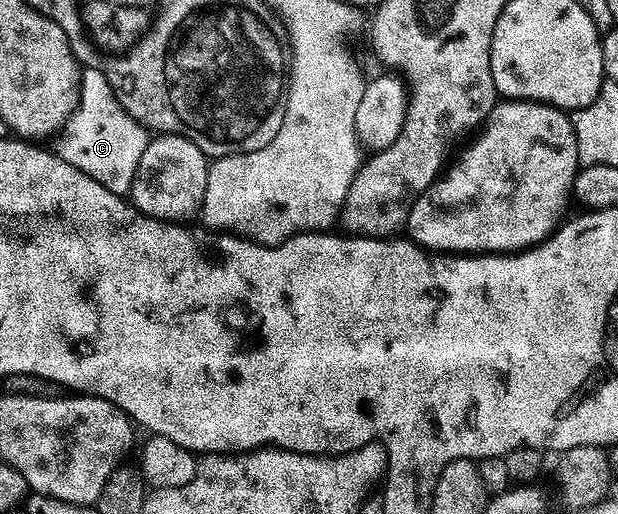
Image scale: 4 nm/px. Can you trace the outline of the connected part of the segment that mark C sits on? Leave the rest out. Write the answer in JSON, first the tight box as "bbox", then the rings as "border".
{"bbox":[57,66,149,196],"border":[[[84,66],[79,81],[79,104],[67,118],[58,139],[57,153],[69,161],[69,165],[81,169],[81,173],[89,173],[89,177],[101,181],[105,189],[126,196],[138,167],[141,145],[148,142],[149,132],[119,104],[112,80],[107,80],[106,73],[99,67]]]}

